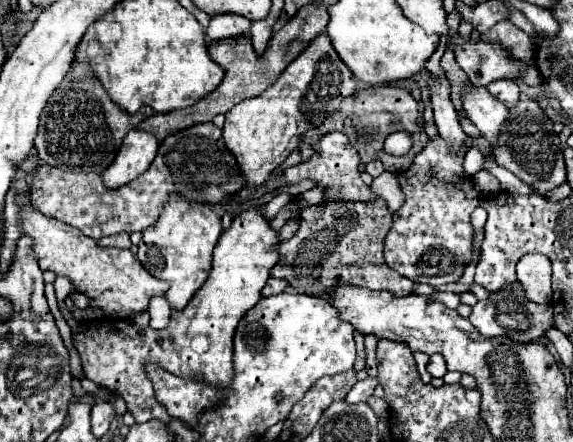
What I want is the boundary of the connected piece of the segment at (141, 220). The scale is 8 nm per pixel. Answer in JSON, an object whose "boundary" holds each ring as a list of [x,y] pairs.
{"boundary":[[[200,123],[166,137],[146,173],[118,191],[108,191],[98,173],[72,173],[40,165],[32,179],[32,201],[38,211],[80,229],[92,239],[100,239],[122,231],[144,231],[154,225],[170,193],[198,203],[218,203],[224,197],[236,195],[244,183],[234,155],[230,155],[222,141],[222,129],[212,123]]]}

